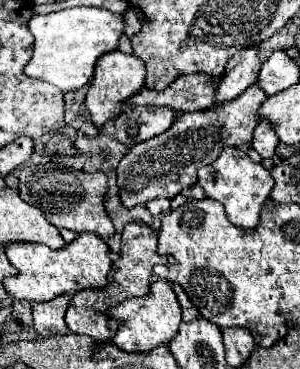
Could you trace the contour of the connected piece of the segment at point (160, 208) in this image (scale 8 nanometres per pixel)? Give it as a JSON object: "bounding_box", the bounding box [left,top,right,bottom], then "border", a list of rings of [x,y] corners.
{"bounding_box":[146,198,170,216],"border":[[[156,198],[156,200],[150,200],[150,202],[146,204],[146,208],[148,208],[148,212],[150,212],[152,216],[158,216],[158,214],[166,214],[166,212],[170,210],[170,200],[164,200],[164,198]]]}

